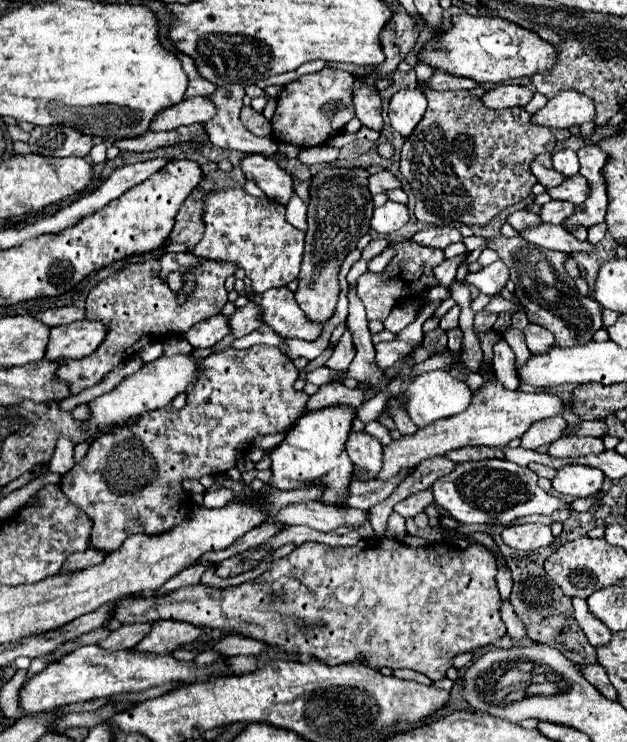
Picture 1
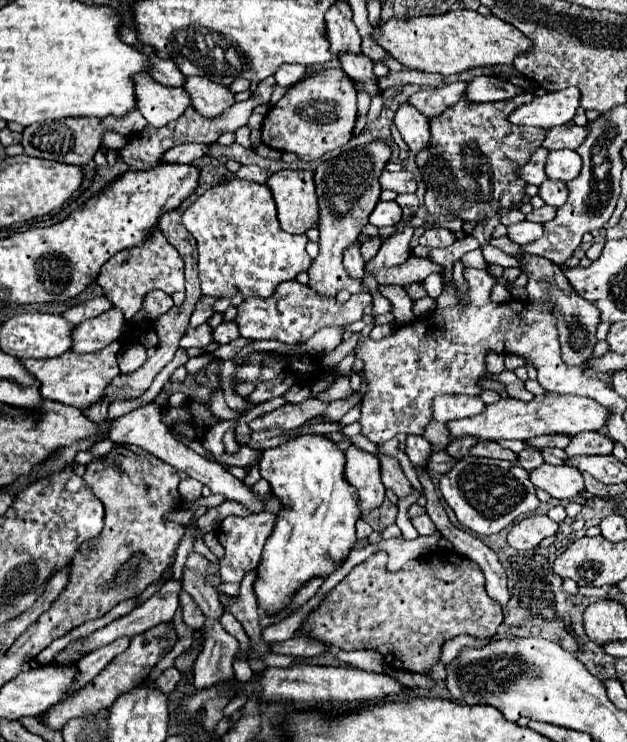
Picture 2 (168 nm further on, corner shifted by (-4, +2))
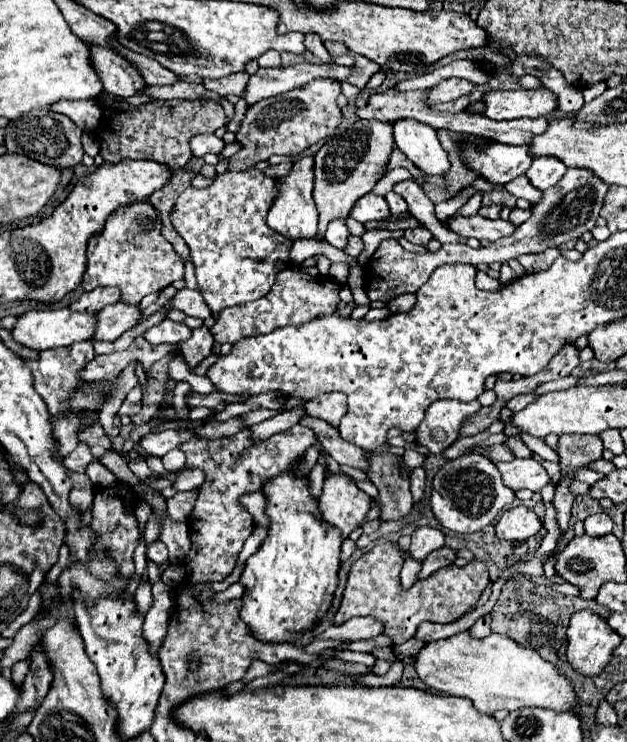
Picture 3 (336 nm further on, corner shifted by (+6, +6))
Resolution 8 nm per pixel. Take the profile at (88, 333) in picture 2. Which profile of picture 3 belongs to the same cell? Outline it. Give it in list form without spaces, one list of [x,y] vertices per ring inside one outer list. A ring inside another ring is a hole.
[[[124,302],[110,304],[98,312],[98,324],[94,340],[114,342],[120,334],[134,328],[142,318],[142,310],[138,306],[128,306]]]

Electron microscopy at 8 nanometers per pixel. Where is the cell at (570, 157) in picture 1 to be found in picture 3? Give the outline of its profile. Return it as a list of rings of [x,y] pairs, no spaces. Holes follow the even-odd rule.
[[[534,158],[532,166],[526,170],[526,176],[530,184],[538,190],[546,190],[554,186],[566,172],[566,166],[562,162],[556,162],[556,158]]]

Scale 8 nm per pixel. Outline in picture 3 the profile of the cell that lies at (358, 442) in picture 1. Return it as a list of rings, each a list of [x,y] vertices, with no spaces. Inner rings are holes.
[[[328,474],[318,502],[322,518],[330,526],[342,530],[342,538],[348,538],[348,534],[362,524],[366,512],[370,510],[370,496],[360,492],[346,474]]]

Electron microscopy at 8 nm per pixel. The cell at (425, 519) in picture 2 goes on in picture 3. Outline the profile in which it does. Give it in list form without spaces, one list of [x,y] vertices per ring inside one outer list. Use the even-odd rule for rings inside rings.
[[[416,528],[412,534],[412,544],[410,544],[410,556],[416,562],[424,562],[424,558],[432,552],[444,546],[444,534],[436,528]]]

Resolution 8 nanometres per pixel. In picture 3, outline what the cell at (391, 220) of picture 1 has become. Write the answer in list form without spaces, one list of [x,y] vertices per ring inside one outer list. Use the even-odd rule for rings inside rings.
[[[368,192],[364,198],[360,198],[350,214],[350,218],[358,222],[370,222],[370,220],[384,220],[390,214],[388,204],[384,196],[378,196],[374,192]]]

